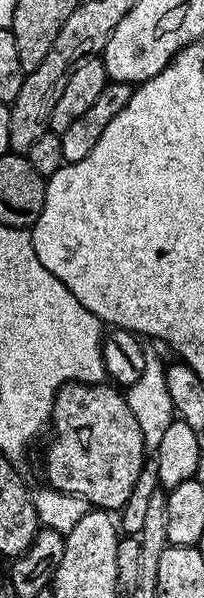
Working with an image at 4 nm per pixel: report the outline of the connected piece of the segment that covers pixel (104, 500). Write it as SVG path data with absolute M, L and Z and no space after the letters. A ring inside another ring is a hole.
M67 383L57 390L53 402L52 431L53 436L45 447L44 482L65 495L77 495L85 499L94 508L117 513L117 510L132 497L147 458L143 432L128 408L126 396L116 386L105 383Z

